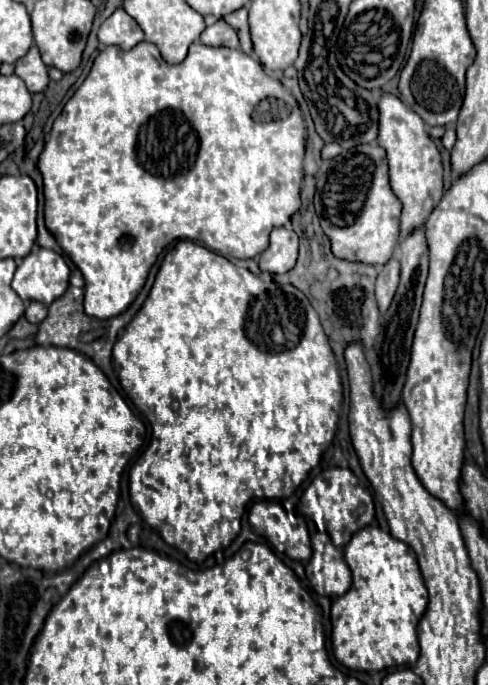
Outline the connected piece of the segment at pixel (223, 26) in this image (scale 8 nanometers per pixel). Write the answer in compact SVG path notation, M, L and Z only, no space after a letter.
M218 20L216 24L208 26L202 36L200 42L206 46L226 46L226 48L238 48L238 36L232 30L232 26L228 26L224 20Z

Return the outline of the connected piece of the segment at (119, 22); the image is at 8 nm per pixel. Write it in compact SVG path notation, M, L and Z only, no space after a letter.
M120 8L108 20L104 20L104 24L98 30L98 40L106 46L114 44L122 50L130 50L144 40L144 32L136 24L136 20Z

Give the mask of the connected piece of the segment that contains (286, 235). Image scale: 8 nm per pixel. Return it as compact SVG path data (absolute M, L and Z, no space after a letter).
M274 228L270 246L260 254L260 270L270 274L284 274L294 268L298 258L298 236L294 230Z

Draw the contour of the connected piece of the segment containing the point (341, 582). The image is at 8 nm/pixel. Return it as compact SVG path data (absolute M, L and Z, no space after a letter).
M312 532L312 556L305 567L311 588L320 596L340 596L352 584L352 574L344 562L344 552L332 546L324 532Z

